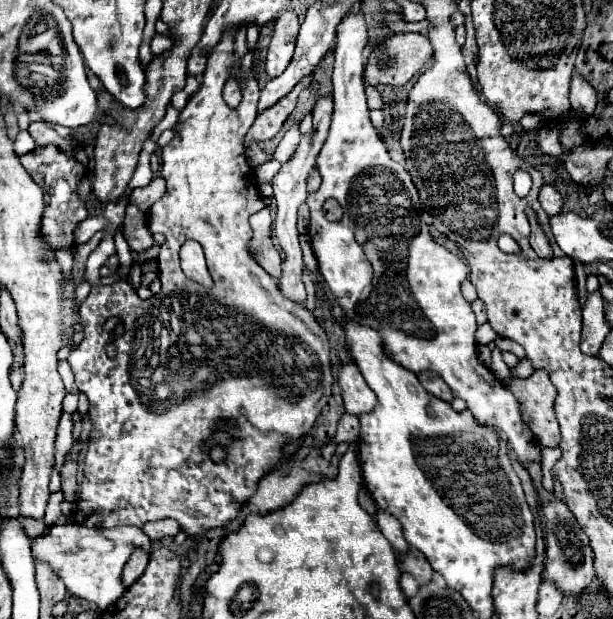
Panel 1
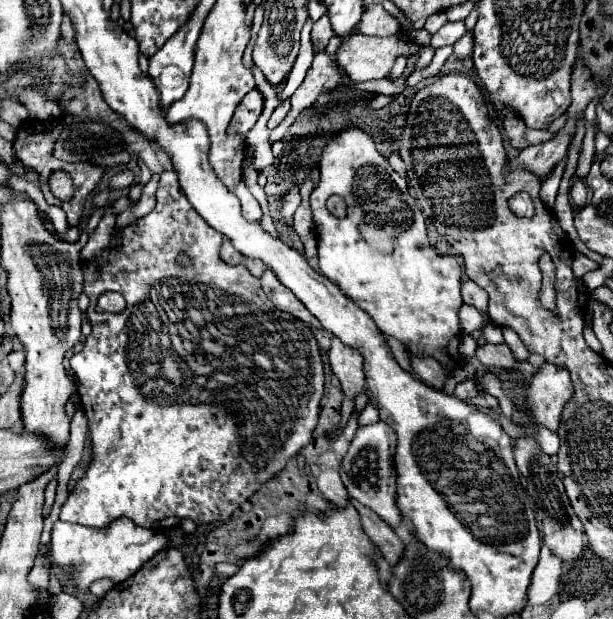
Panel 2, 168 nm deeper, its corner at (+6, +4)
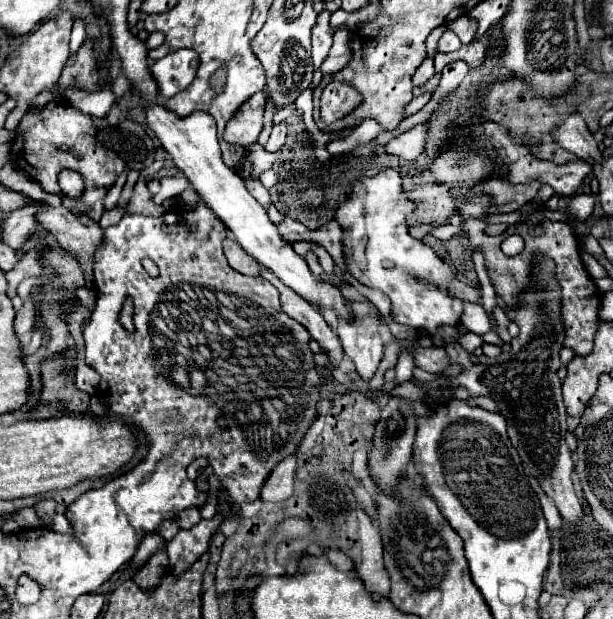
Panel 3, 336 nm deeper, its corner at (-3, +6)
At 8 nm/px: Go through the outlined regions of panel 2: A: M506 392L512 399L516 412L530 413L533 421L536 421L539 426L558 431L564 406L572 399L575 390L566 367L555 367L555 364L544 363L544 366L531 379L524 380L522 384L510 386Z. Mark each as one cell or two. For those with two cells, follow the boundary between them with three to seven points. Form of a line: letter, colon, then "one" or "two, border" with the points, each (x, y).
A: one

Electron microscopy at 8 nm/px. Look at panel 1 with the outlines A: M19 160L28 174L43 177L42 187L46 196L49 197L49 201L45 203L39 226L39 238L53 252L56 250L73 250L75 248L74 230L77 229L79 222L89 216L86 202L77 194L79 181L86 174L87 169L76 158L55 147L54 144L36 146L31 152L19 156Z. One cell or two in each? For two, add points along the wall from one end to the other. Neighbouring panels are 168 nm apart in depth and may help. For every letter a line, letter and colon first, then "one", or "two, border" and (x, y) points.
A: one

